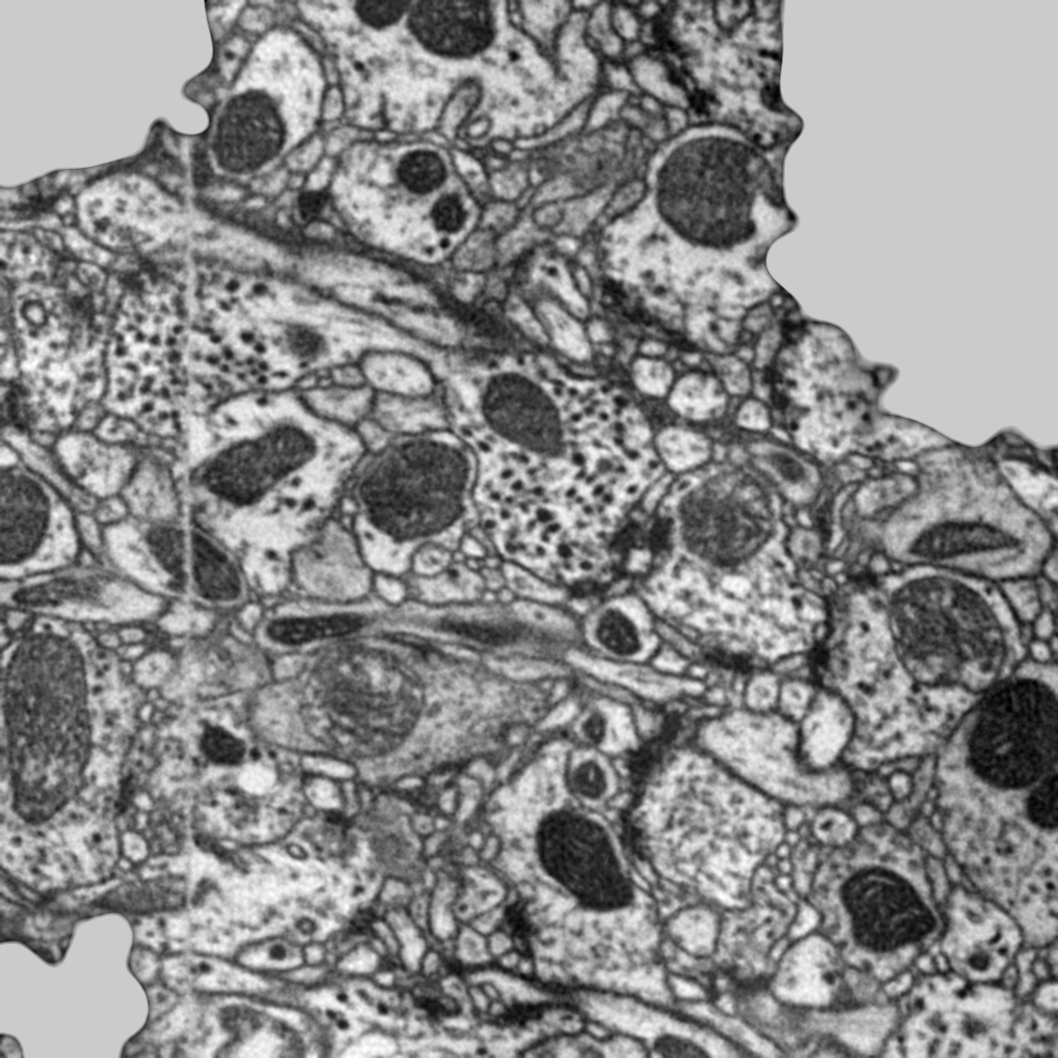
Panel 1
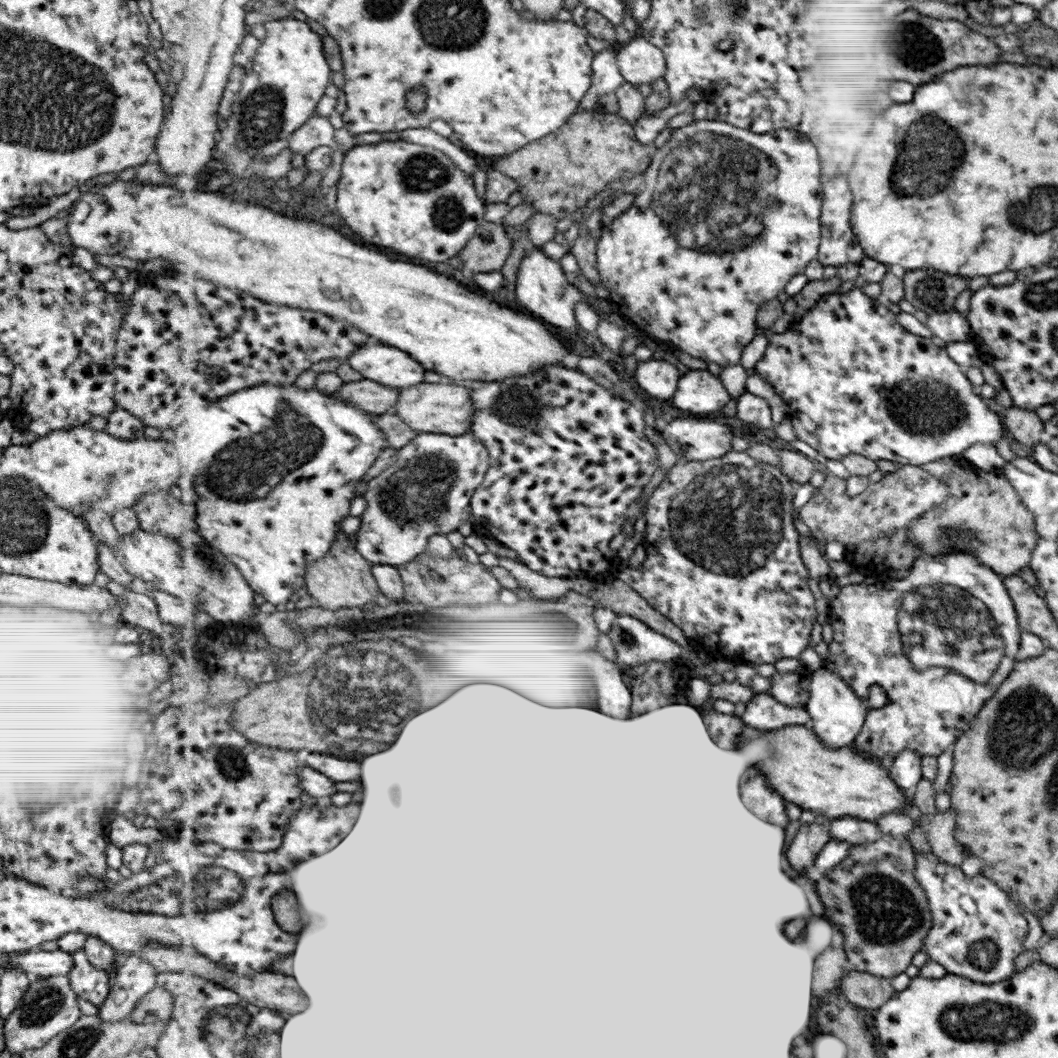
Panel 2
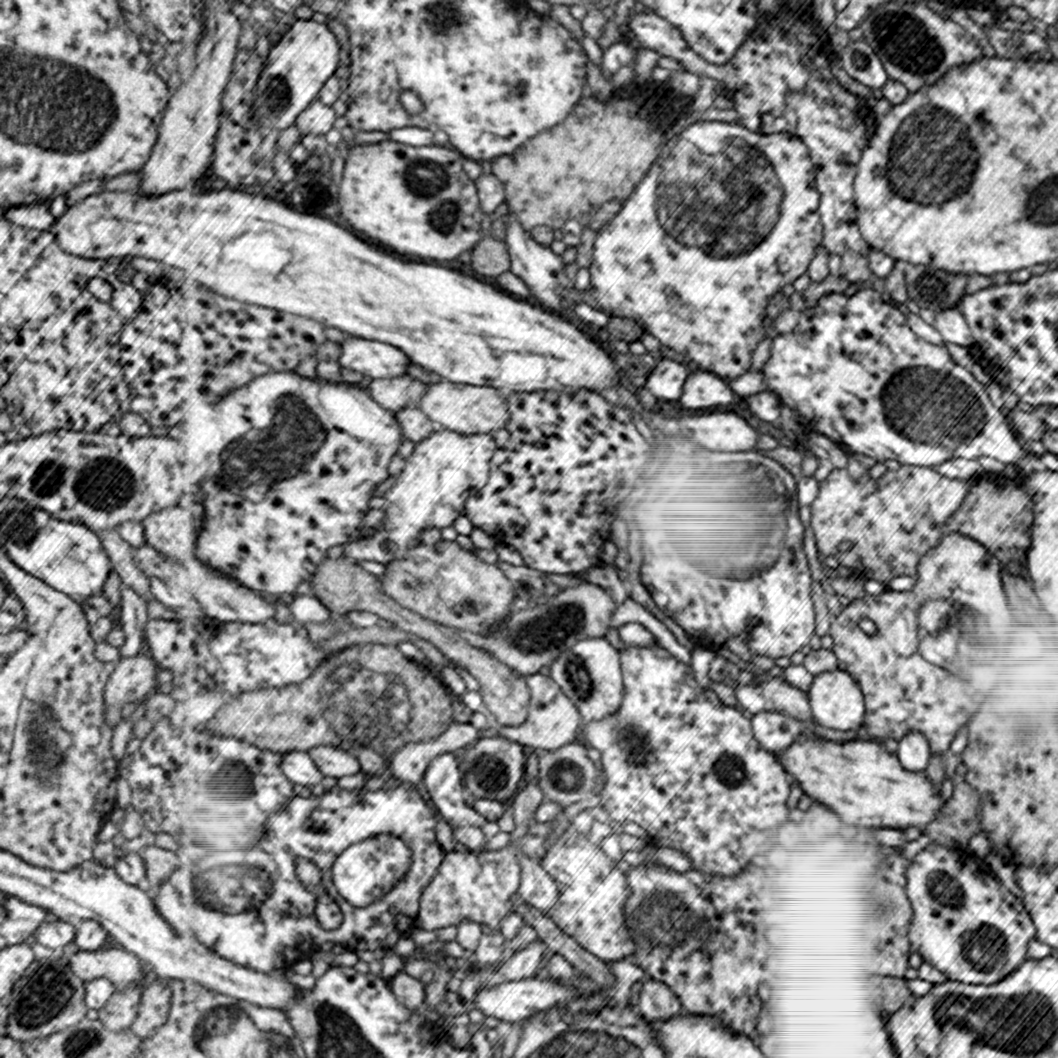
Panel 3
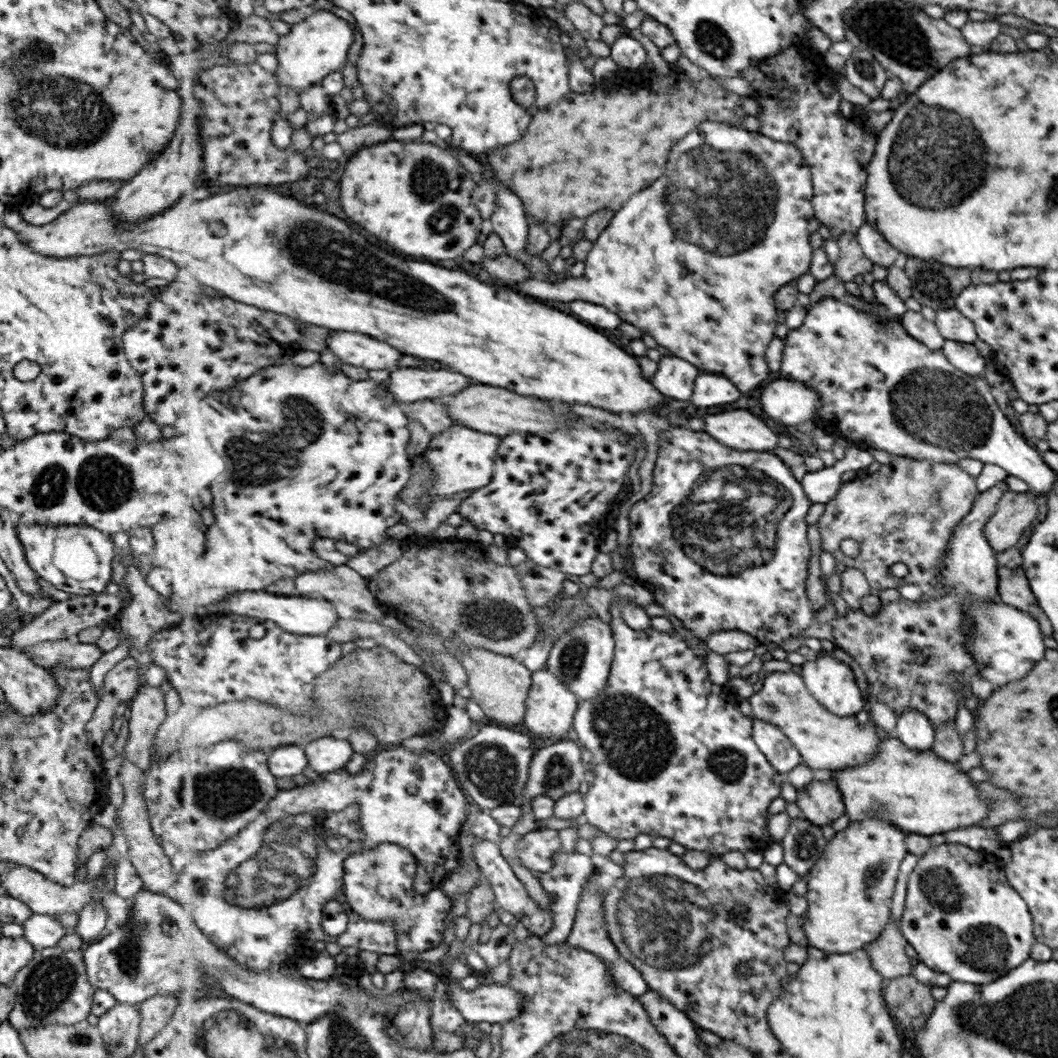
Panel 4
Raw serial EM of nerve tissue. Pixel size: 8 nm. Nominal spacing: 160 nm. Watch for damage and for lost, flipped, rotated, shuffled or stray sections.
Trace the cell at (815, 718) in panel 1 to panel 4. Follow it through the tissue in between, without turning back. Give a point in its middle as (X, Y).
(831, 681)

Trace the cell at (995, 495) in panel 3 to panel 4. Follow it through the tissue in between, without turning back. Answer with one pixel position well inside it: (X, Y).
(1015, 512)

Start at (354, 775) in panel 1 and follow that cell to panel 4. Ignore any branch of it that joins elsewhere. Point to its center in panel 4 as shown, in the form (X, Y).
(326, 755)

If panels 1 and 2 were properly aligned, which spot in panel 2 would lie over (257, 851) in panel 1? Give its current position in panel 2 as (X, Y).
(257, 851)

